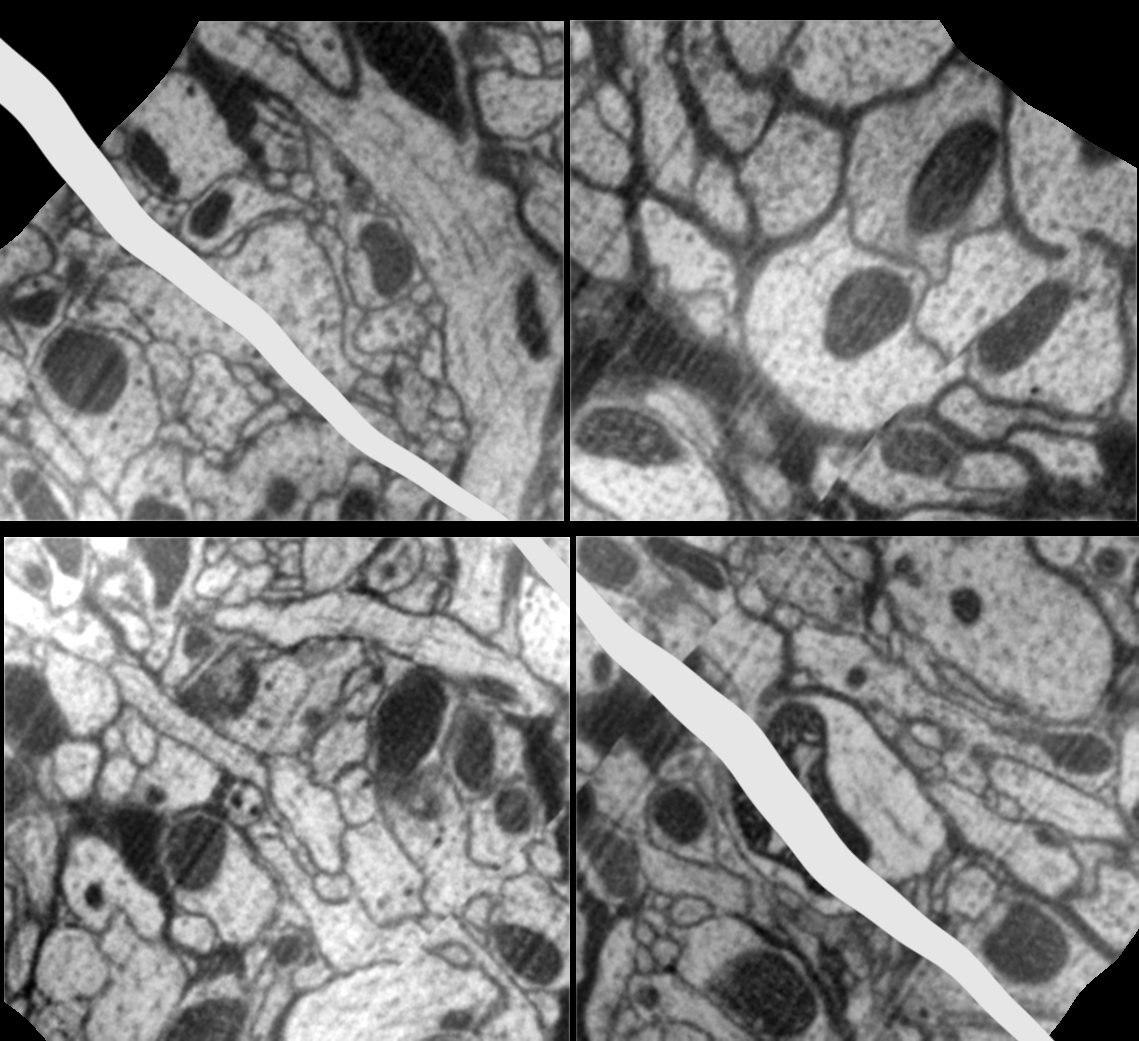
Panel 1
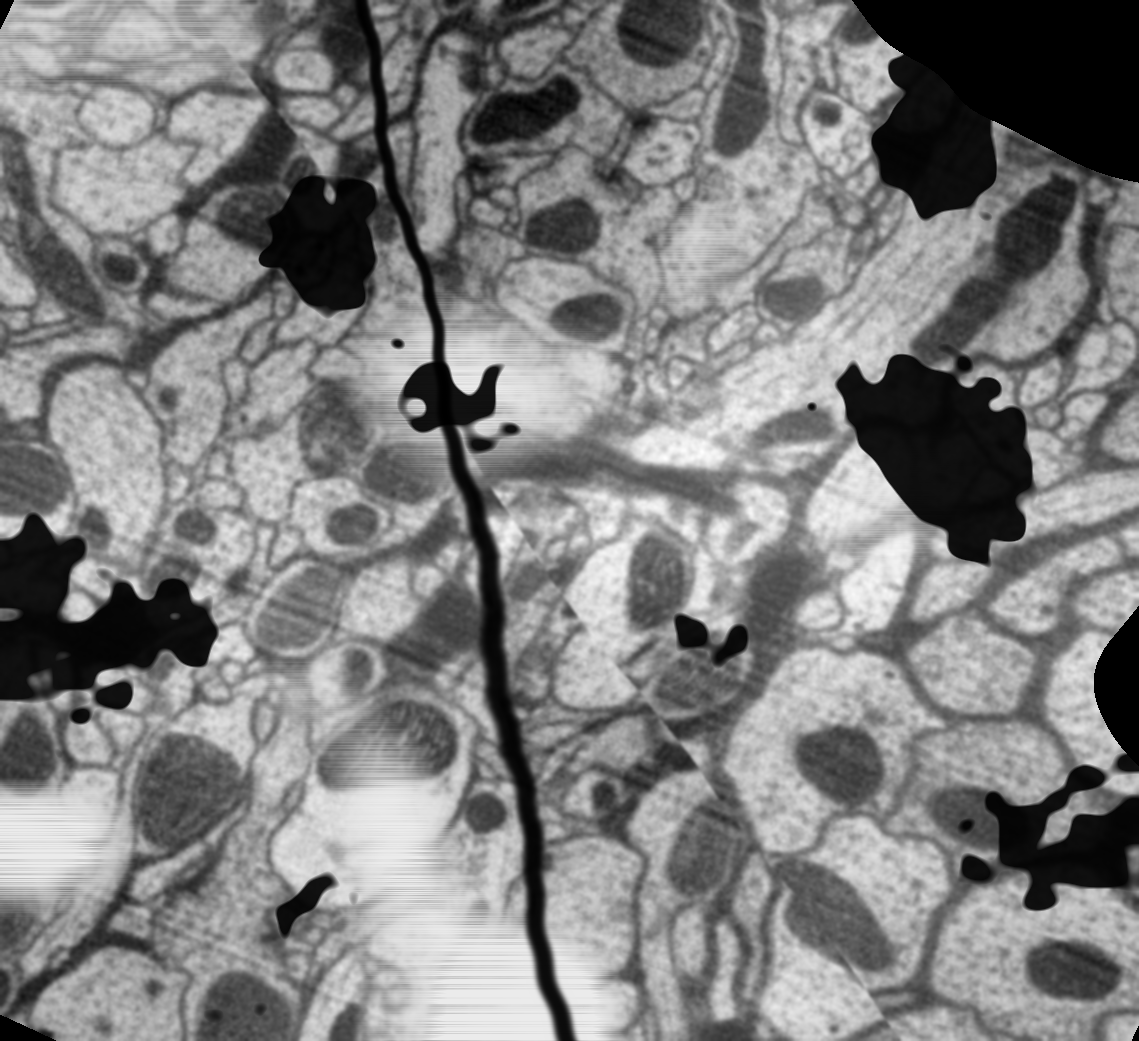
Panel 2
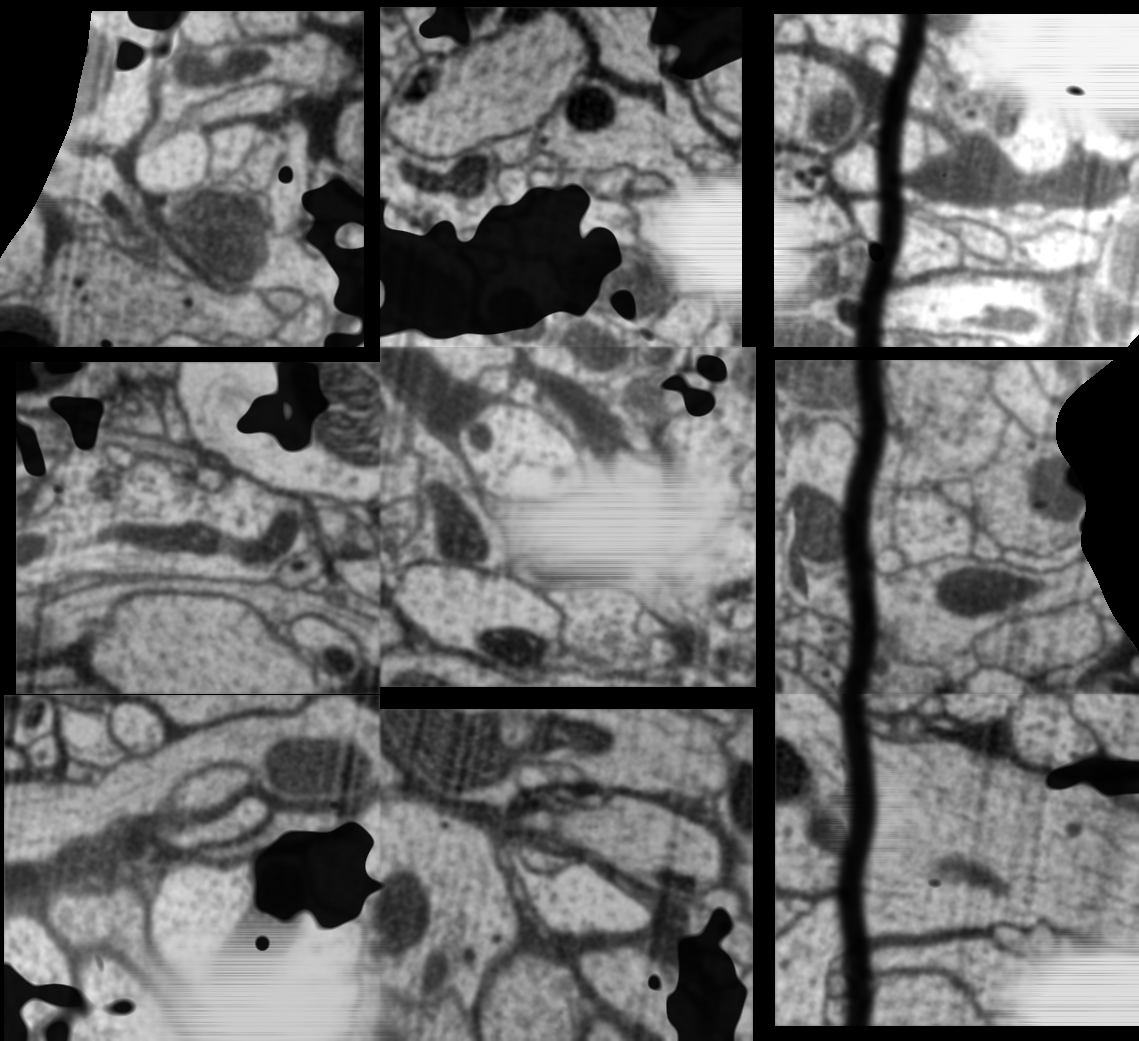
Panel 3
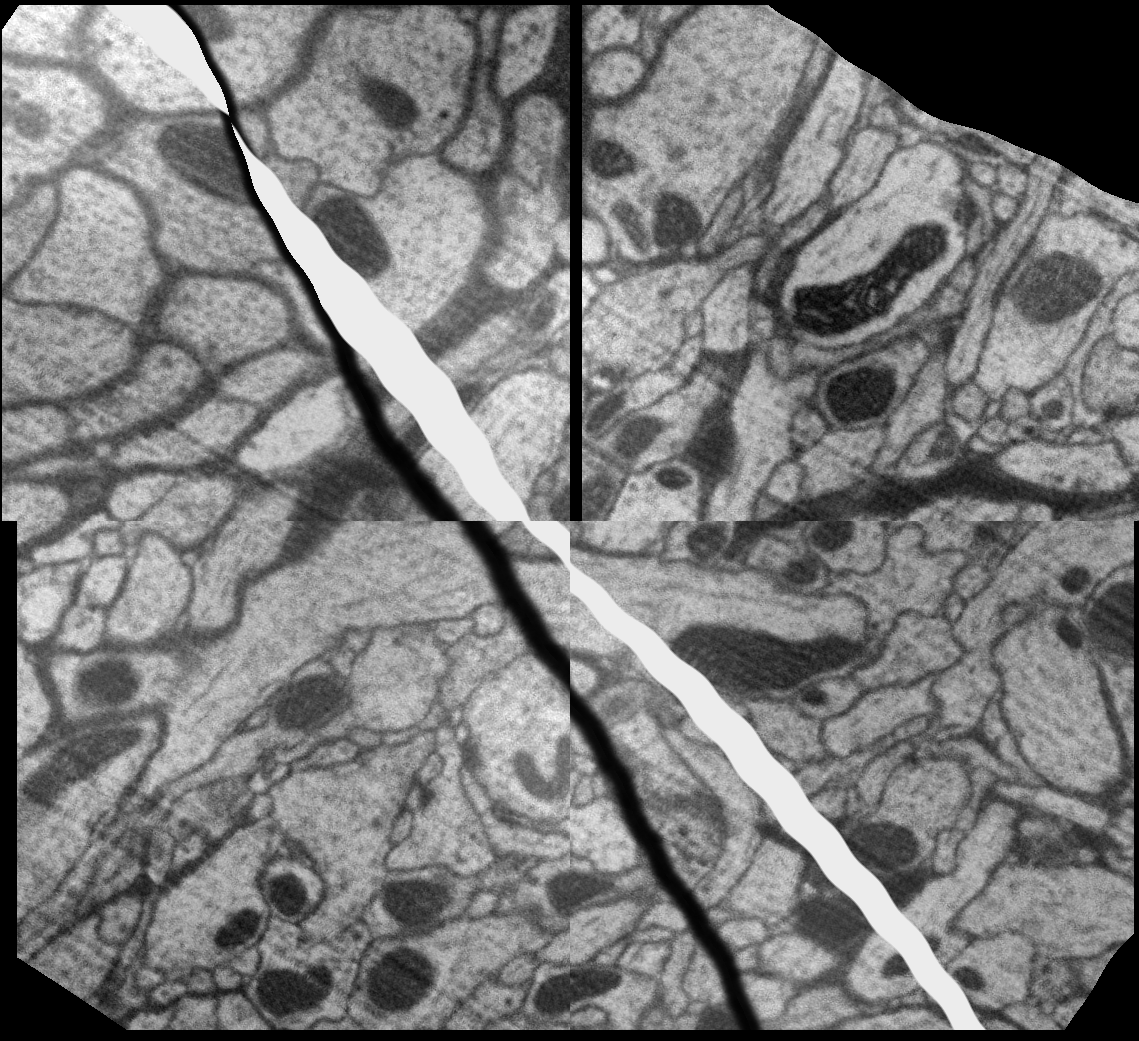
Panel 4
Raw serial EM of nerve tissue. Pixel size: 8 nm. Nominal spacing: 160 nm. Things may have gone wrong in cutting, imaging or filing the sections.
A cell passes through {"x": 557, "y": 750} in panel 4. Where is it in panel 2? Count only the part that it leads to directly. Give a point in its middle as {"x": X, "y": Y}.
{"x": 569, "y": 210}

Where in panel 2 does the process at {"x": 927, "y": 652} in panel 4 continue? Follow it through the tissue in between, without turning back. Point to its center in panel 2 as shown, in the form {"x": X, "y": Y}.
{"x": 277, "y": 383}

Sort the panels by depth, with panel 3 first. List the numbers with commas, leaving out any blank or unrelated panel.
3, 2, 1, 4

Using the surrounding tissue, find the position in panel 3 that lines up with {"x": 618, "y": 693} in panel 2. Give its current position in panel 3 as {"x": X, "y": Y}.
{"x": 441, "y": 625}

